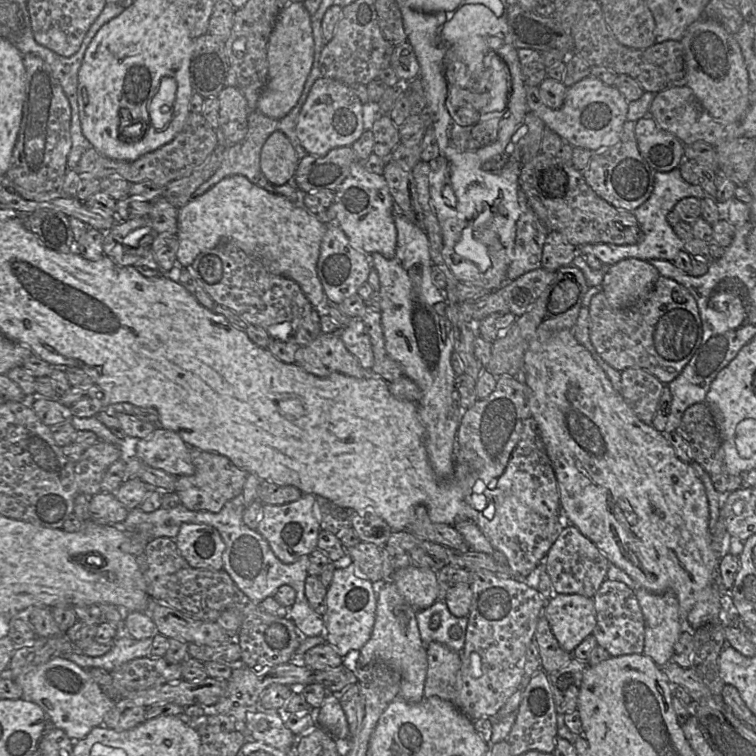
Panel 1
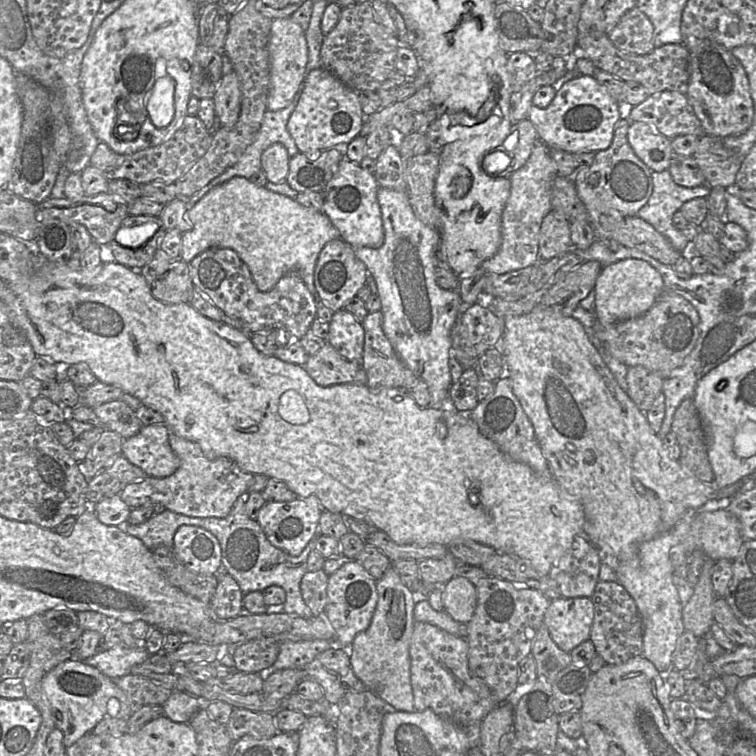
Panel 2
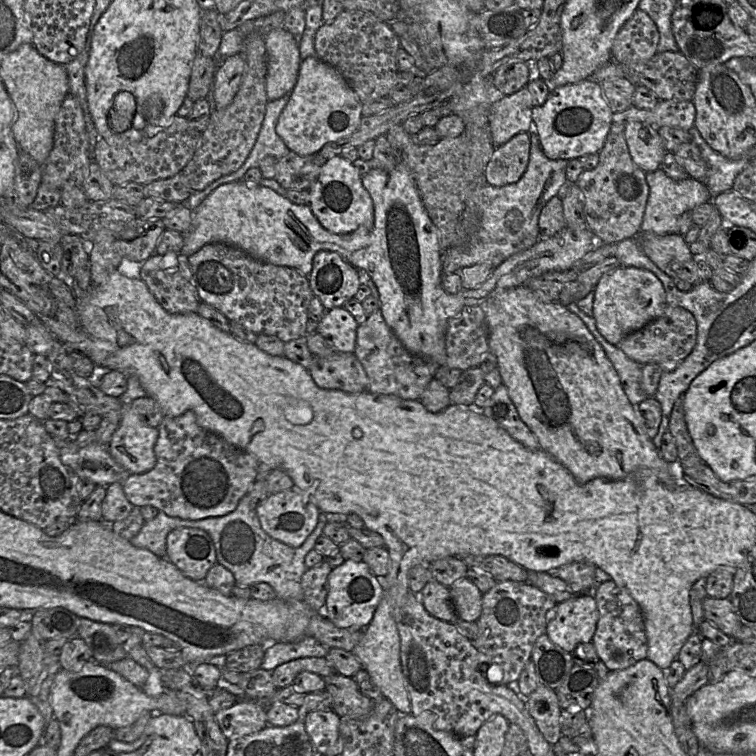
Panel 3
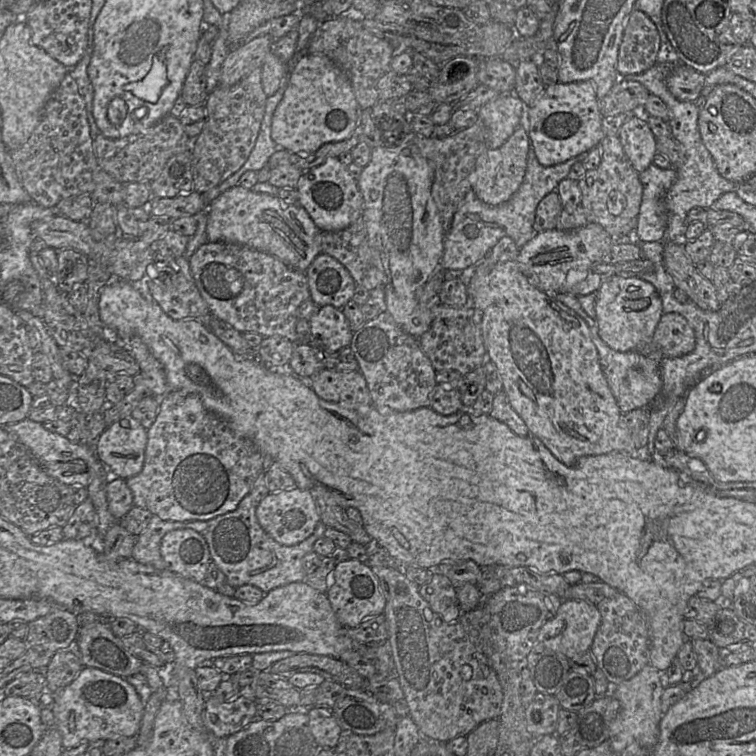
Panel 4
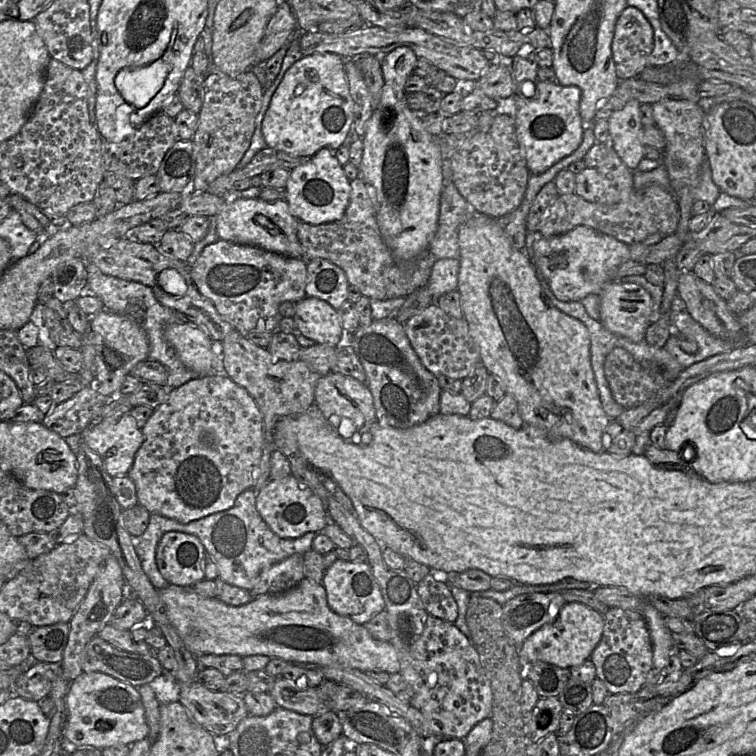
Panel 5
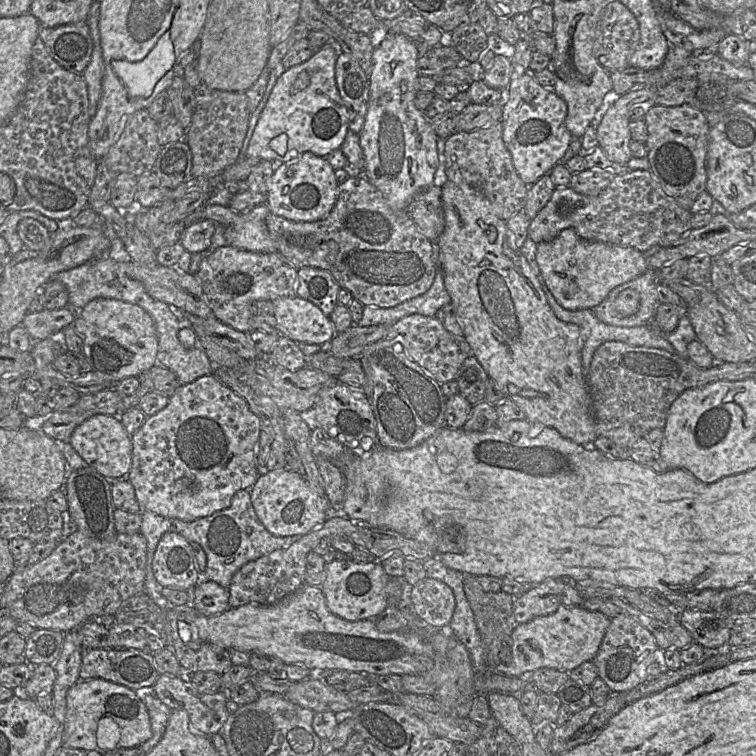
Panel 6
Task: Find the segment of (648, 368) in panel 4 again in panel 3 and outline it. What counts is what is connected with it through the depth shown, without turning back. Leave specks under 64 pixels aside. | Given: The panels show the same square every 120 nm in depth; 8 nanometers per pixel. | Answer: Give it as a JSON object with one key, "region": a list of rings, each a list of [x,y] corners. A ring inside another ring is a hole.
{"region":[[[575,302],[569,303],[566,307],[583,321],[596,341],[602,346],[617,371],[623,389],[631,404],[637,406],[644,401],[647,396],[641,389],[643,365],[630,359],[620,348],[609,343],[598,331],[595,319],[582,312]]]}

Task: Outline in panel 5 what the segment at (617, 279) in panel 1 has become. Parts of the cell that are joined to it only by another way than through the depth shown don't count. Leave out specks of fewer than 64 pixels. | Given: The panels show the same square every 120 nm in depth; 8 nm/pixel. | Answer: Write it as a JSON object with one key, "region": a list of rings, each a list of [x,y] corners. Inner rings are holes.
{"region":[[[609,282],[599,293],[600,319],[604,327],[619,336],[632,342],[645,340],[648,327],[652,324],[652,296],[641,285],[631,282]]]}

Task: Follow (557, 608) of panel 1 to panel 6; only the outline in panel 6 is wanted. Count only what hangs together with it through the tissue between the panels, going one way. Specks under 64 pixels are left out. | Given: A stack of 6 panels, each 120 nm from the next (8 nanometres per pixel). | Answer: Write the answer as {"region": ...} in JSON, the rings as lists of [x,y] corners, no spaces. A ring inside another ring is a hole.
{"region":[[[561,605],[550,615],[517,624],[510,636],[510,660],[498,664],[495,672],[509,677],[527,677],[534,670],[544,667],[570,672],[582,663],[594,659],[610,621],[599,611]]]}

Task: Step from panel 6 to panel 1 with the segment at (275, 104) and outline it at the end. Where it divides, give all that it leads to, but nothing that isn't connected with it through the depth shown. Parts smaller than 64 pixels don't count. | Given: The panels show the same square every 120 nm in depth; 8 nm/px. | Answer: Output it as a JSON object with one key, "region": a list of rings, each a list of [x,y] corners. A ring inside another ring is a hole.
{"region":[[[320,77],[310,89],[296,124],[296,135],[303,148],[313,156],[325,156],[330,150],[352,146],[364,129],[363,104],[352,89],[335,79]]]}

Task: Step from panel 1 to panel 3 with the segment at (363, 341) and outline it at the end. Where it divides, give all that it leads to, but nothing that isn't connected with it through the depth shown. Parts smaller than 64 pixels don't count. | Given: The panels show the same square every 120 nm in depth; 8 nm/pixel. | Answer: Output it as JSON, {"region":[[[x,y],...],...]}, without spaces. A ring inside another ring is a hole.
{"region":[[[343,307],[326,310],[318,321],[317,333],[335,351],[354,353],[358,323]]]}

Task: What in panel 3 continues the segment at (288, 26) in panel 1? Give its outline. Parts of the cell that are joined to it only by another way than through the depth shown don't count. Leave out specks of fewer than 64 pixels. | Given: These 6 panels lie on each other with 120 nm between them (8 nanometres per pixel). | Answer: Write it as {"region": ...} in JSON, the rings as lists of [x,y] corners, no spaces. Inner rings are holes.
{"region":[[[277,28],[265,36],[267,53],[266,93],[269,101],[275,101],[291,93],[296,85],[301,64],[299,44],[284,28]]]}

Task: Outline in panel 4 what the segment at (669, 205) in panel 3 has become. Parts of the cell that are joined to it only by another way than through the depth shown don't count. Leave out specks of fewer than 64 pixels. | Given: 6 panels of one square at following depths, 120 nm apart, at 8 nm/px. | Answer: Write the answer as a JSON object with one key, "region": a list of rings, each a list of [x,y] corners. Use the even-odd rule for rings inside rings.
{"region":[[[654,163],[639,174],[643,197],[636,228],[638,242],[666,240],[668,213],[665,197],[676,178],[674,168],[663,169]]]}

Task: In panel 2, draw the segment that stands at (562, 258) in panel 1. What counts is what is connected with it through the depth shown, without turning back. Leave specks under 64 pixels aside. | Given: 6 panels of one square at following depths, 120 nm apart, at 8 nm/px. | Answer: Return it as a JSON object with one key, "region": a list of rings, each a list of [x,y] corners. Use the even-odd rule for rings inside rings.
{"region":[[[551,210],[541,224],[539,258],[548,261],[573,248],[570,223],[560,213]]]}

